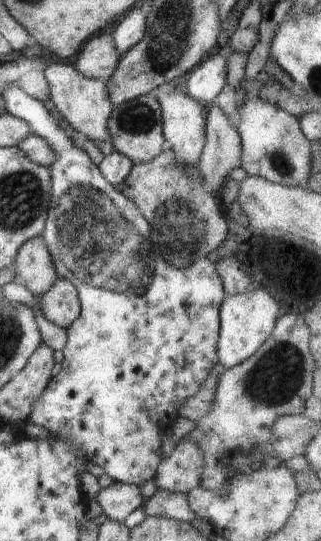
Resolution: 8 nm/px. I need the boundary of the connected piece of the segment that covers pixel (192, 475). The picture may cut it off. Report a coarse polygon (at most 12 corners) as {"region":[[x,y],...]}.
{"region":[[177,442],[160,460],[157,489],[187,494],[204,473],[196,442]]}

